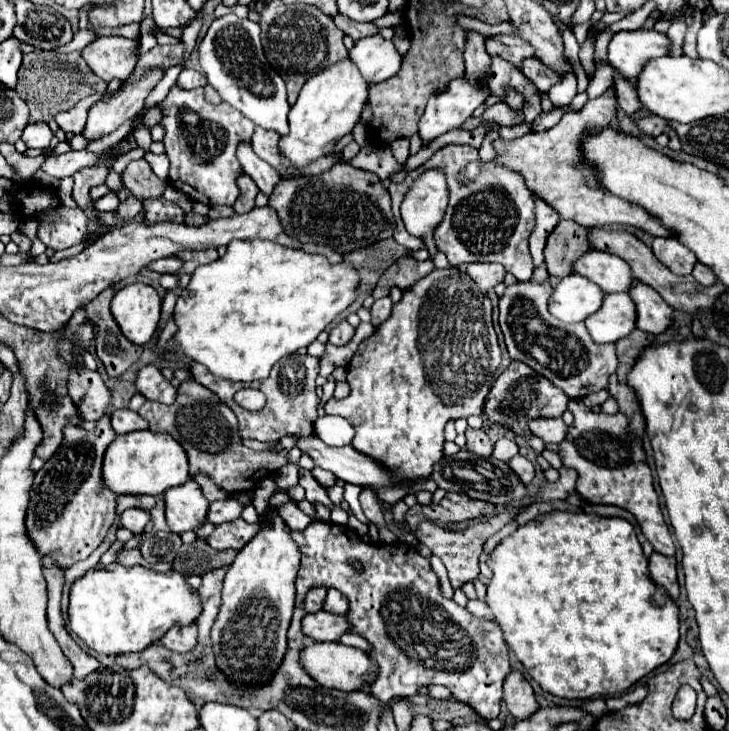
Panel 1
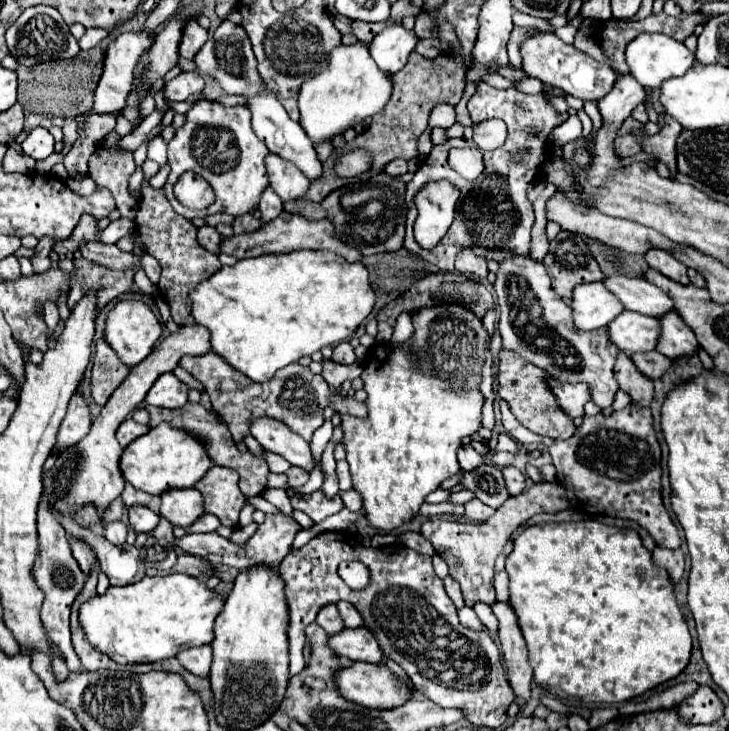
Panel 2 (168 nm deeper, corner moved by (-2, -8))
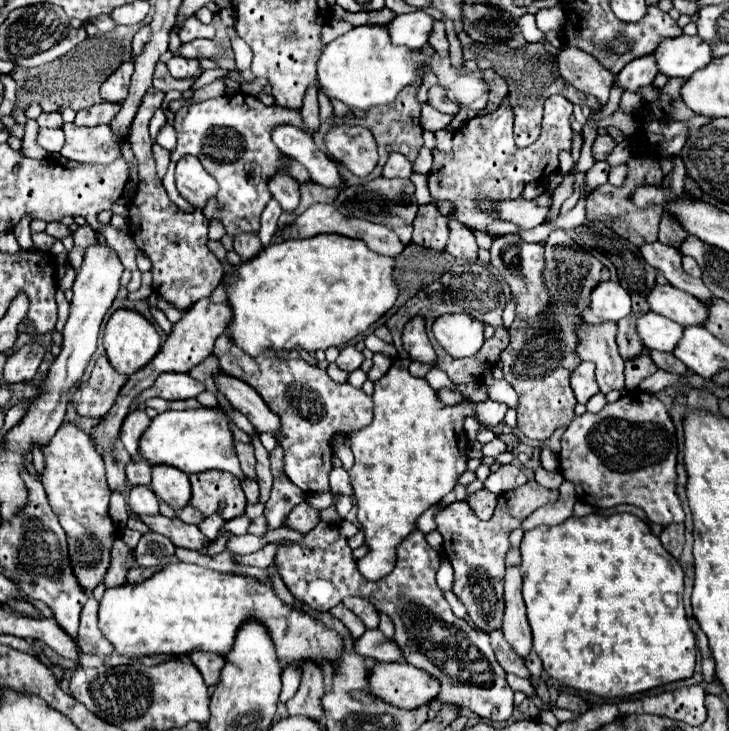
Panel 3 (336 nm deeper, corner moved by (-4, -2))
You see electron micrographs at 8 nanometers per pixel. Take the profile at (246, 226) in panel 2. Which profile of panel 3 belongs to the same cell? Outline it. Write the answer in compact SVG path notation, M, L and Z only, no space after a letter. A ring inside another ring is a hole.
M242 232L234 238L234 252L242 258L242 262L246 260L252 260L254 256L258 256L258 252L262 250L264 246L260 244L258 236L256 234L248 234L248 232Z

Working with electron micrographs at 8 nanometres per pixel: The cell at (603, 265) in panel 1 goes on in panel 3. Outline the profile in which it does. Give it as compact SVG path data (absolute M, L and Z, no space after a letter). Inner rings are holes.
M672 284L656 286L648 294L650 310L662 314L680 326L702 326L708 320L708 308L696 296L674 288Z

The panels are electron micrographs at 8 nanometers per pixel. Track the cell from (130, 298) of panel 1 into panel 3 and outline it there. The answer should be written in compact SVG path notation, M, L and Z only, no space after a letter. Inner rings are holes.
M116 310L104 330L104 338L102 338L106 356L112 364L112 368L116 368L116 372L130 376L134 372L138 372L140 368L144 368L160 350L160 336L156 332L156 328L138 312L134 310Z

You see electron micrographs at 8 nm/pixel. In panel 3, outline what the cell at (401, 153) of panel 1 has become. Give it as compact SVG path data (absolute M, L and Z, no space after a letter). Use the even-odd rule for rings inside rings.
M390 154L384 170L382 170L382 176L386 178L410 178L412 174L412 164L400 156L400 154Z

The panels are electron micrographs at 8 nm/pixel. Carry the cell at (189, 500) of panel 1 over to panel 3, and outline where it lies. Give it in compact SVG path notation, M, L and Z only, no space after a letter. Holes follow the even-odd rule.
M156 466L152 468L152 490L158 500L166 502L174 510L184 508L190 500L190 482L188 474L180 472L178 468Z

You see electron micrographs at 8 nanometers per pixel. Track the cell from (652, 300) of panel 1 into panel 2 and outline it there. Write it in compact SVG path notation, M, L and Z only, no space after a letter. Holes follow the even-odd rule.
M676 312L662 314L658 322L660 322L660 338L656 350L662 352L664 356L668 358L690 356L700 348L694 332L684 324L684 320Z

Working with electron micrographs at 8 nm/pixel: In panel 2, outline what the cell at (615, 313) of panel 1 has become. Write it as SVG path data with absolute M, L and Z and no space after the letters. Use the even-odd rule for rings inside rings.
M624 310L608 324L610 342L626 354L648 352L658 342L658 322L646 314Z

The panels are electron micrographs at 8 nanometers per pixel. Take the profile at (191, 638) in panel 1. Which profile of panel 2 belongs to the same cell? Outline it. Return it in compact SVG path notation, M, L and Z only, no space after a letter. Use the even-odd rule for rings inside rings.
M208 644L196 648L184 648L176 654L176 658L188 672L196 676L208 676L212 662L212 648Z

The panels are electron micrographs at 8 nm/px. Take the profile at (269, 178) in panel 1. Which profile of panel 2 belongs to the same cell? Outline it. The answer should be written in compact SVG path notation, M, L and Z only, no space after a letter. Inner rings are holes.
M270 186L262 192L258 210L260 210L260 214L262 214L262 218L260 218L262 222L274 220L274 218L282 212L282 200L278 198L278 194L274 194L274 190L270 190Z

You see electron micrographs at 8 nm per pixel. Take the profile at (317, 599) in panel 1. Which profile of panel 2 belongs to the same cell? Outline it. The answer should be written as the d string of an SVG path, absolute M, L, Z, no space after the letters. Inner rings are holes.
M334 604L330 606L324 606L322 612L318 612L318 618L316 618L316 624L320 624L328 634L336 634L344 628L342 624L342 618L338 614L338 608Z

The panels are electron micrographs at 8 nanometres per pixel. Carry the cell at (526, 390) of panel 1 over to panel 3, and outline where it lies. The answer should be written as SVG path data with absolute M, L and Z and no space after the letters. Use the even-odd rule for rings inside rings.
M582 362L574 372L572 372L572 390L576 394L576 400L580 404L586 404L590 396L598 394L598 384L594 378L594 364L592 362Z

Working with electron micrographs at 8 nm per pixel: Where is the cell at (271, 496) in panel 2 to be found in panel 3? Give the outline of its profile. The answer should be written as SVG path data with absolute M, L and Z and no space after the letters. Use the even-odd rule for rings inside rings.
M329 491L327 493L313 494L307 498L307 502L317 510L323 510L333 504L333 495Z

